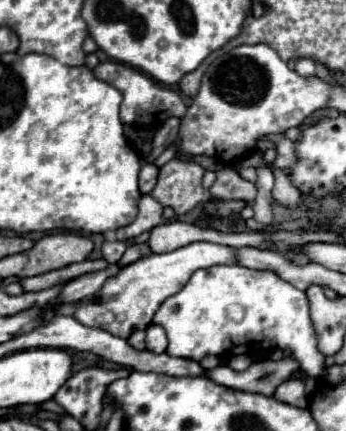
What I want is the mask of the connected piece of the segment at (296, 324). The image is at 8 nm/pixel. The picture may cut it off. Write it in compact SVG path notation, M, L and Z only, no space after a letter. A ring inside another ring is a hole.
M214 265L208 269L198 269L184 289L172 297L168 297L160 309L156 311L154 325L160 325L168 335L168 349L166 353L172 357L184 357L192 361L200 361L206 355L224 355L224 353L250 353L258 349L288 349L292 357L302 365L300 369L306 371L310 377L320 377L324 371L324 355L318 351L318 339L314 331L314 323L310 319L310 305L306 293L296 289L294 285L282 281L276 273L270 271L254 271L242 265ZM230 305L244 307L244 319L232 321L226 315Z

